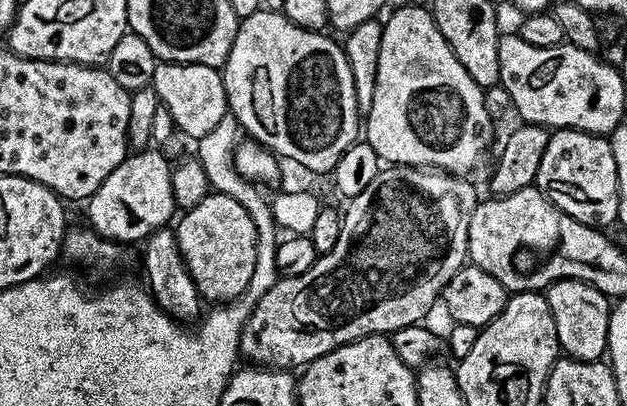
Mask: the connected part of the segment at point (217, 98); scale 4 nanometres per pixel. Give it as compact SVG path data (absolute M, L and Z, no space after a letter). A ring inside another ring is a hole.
M159 61L154 68L152 89L158 93L158 101L166 106L175 127L197 140L212 132L220 118L227 112L226 89L222 75L215 67L199 62Z

